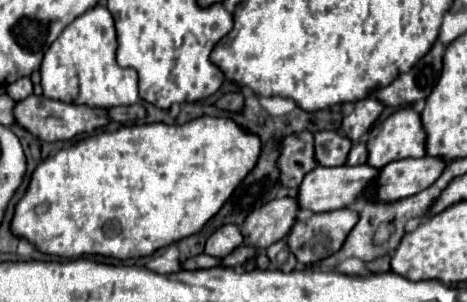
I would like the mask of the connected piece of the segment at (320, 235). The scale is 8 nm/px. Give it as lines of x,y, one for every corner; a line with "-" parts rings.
353,208
313,214
305,222
295,222
287,244
299,262
319,262
341,248
345,236
349,234
349,228
357,224
357,216
359,212

